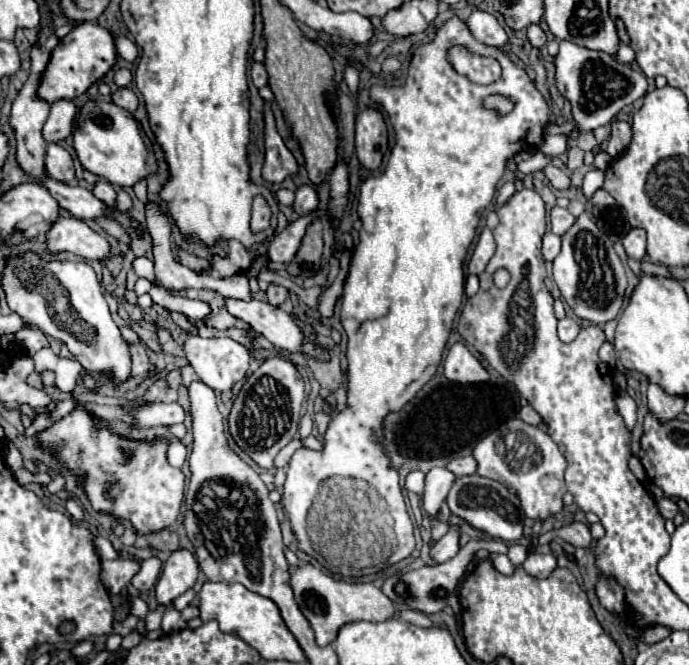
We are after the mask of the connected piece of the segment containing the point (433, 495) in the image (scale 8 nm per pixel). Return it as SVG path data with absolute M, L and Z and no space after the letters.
M434 467L428 471L426 489L422 493L422 507L426 509L430 519L434 519L434 515L438 513L440 505L448 497L448 491L452 489L454 481L456 481L456 475L450 473L446 467Z

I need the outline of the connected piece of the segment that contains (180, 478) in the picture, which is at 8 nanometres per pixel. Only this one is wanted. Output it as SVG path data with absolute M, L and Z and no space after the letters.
M76 403L70 415L40 431L36 443L56 457L64 471L78 477L78 485L94 511L128 521L140 535L150 535L172 525L180 513L186 479L182 469L172 467L166 459L170 441L166 437L158 437L156 441L134 441L106 427L98 427L94 419L96 415L90 409Z

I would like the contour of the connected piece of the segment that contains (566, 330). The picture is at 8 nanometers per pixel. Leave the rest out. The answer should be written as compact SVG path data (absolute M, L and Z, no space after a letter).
M564 317L564 319L558 321L558 337L560 337L564 343L572 341L572 339L578 335L578 331L580 331L580 325L578 325L572 317Z

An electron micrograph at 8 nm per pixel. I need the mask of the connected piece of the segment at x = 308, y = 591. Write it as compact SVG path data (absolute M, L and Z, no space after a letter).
M300 565L298 569L292 571L290 585L294 589L296 601L300 611L306 615L310 621L314 633L316 633L316 643L320 647L330 645L340 627L354 623L354 621L372 621L372 623L382 623L388 621L396 615L394 603L382 593L372 583L346 583L346 581L334 581L330 575L322 573L322 569L316 569L314 565Z

